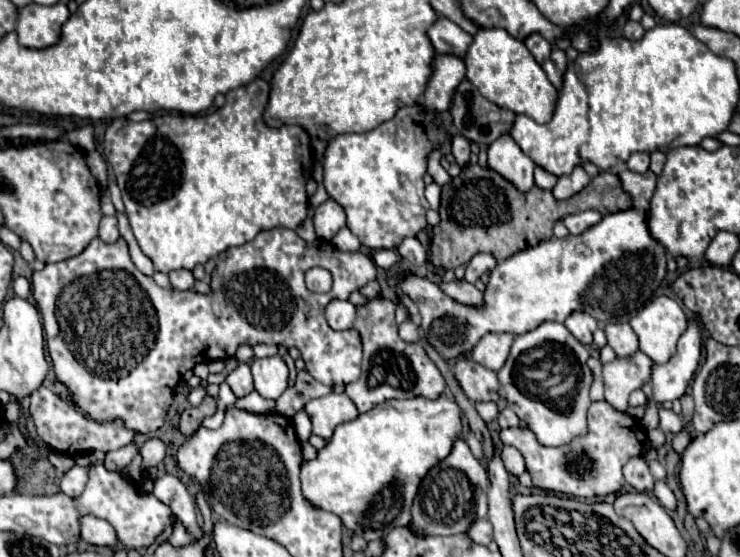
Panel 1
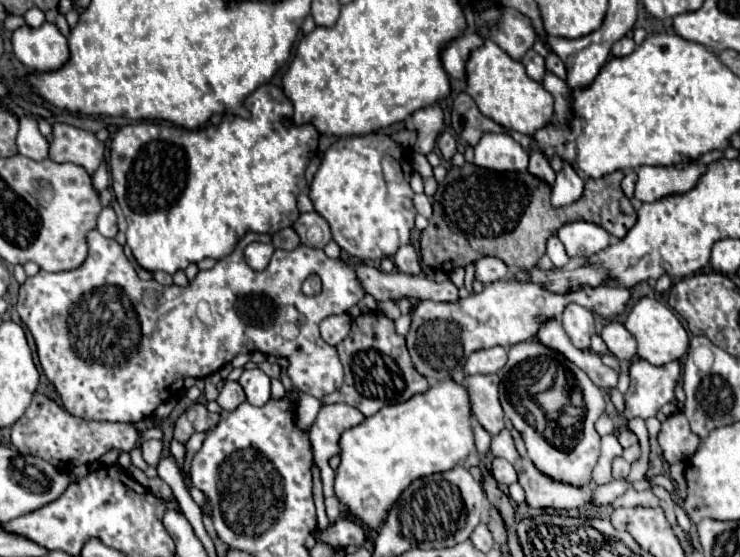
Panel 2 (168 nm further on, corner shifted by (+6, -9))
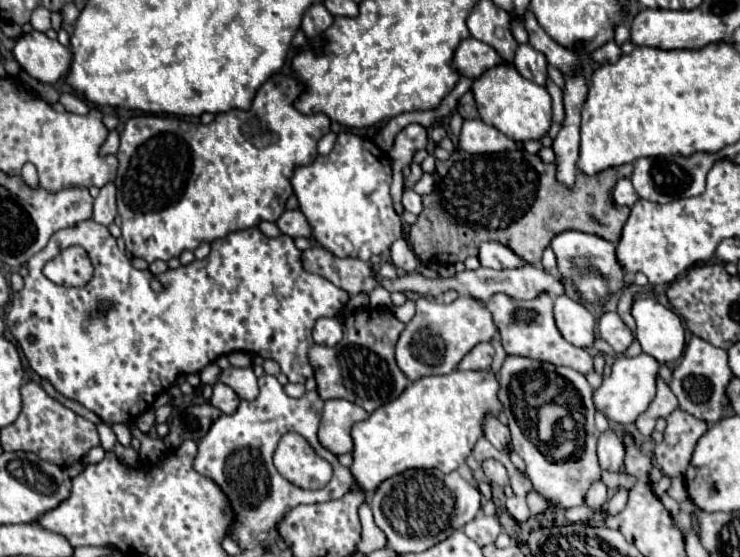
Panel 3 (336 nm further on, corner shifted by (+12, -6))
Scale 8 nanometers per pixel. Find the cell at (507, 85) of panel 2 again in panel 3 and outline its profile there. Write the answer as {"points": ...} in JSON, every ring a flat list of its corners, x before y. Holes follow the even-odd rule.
{"points":[[496,66,484,72,478,80,474,80,472,92,476,96,480,120,492,124,502,134,512,138,514,142,530,142,540,140,552,124,552,98,544,86,532,84,522,78,514,66]]}

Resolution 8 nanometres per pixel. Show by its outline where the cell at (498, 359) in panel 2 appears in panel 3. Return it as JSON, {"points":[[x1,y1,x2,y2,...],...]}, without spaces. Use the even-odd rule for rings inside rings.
{"points":[[490,342,476,344,460,362,460,370,488,370,494,358,494,348]]}

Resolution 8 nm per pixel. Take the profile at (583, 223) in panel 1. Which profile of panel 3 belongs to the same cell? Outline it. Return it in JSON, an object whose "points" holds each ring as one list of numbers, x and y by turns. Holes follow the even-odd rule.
{"points":[[562,232,552,240,552,250,558,260,558,272,564,280,570,280,580,298,594,306,604,306,604,302,624,288,624,270,616,258,616,246,600,236,584,232]]}

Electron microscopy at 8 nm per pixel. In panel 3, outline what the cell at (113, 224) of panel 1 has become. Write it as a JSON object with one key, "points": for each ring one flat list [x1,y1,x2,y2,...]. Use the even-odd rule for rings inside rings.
{"points":[[108,182,100,188,98,198,94,200,92,220,108,226,114,222,114,218,116,218,116,186,114,186,114,182]]}

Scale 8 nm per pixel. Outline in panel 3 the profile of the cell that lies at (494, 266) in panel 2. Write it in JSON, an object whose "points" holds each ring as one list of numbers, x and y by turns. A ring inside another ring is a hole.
{"points":[[484,242,480,246,480,254,478,254,482,266,486,268,494,268,494,270,502,270,502,268,520,268,526,262,516,256,508,246,500,244,500,242]]}

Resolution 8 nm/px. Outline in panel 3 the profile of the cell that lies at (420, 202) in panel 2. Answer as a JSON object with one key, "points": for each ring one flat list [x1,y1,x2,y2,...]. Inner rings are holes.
{"points":[[410,186,404,188,402,204,404,204,404,208,406,208,408,212,412,212,412,214,420,214,420,210,422,210,422,200,420,200,420,196,418,196]]}

